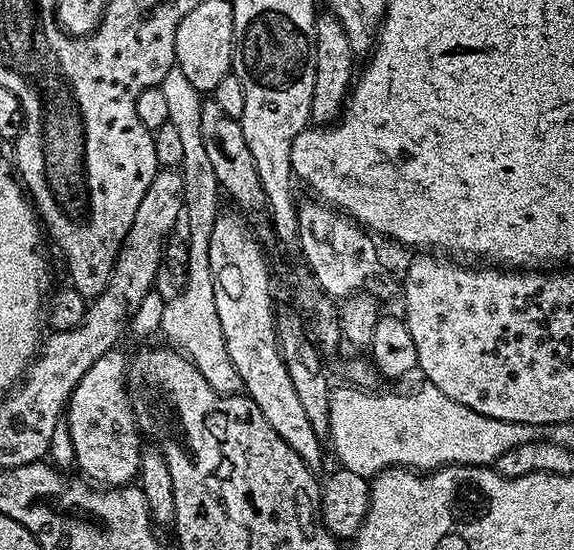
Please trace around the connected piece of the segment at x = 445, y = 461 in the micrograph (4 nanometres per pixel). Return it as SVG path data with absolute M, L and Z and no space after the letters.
M347 385L348 387L333 386L330 393L330 433L328 439L332 443L332 451L336 454L336 459L343 470L350 473L358 473L365 477L375 477L379 471L385 471L388 467L407 467L415 469L421 473L427 473L436 470L437 467L461 463L462 465L470 465L471 467L486 467L495 464L498 457L502 457L510 449L514 449L518 445L526 445L527 443L535 443L541 438L542 431L535 423L511 423L510 421L498 421L494 417L486 417L482 413L474 413L474 409L466 409L466 405L458 405L458 401L454 401L450 397L446 397L446 393L442 393L442 389L431 385L423 385L417 391L404 391L401 395L395 395L394 392L388 391L385 395L379 395L376 389L365 389L355 385Z

